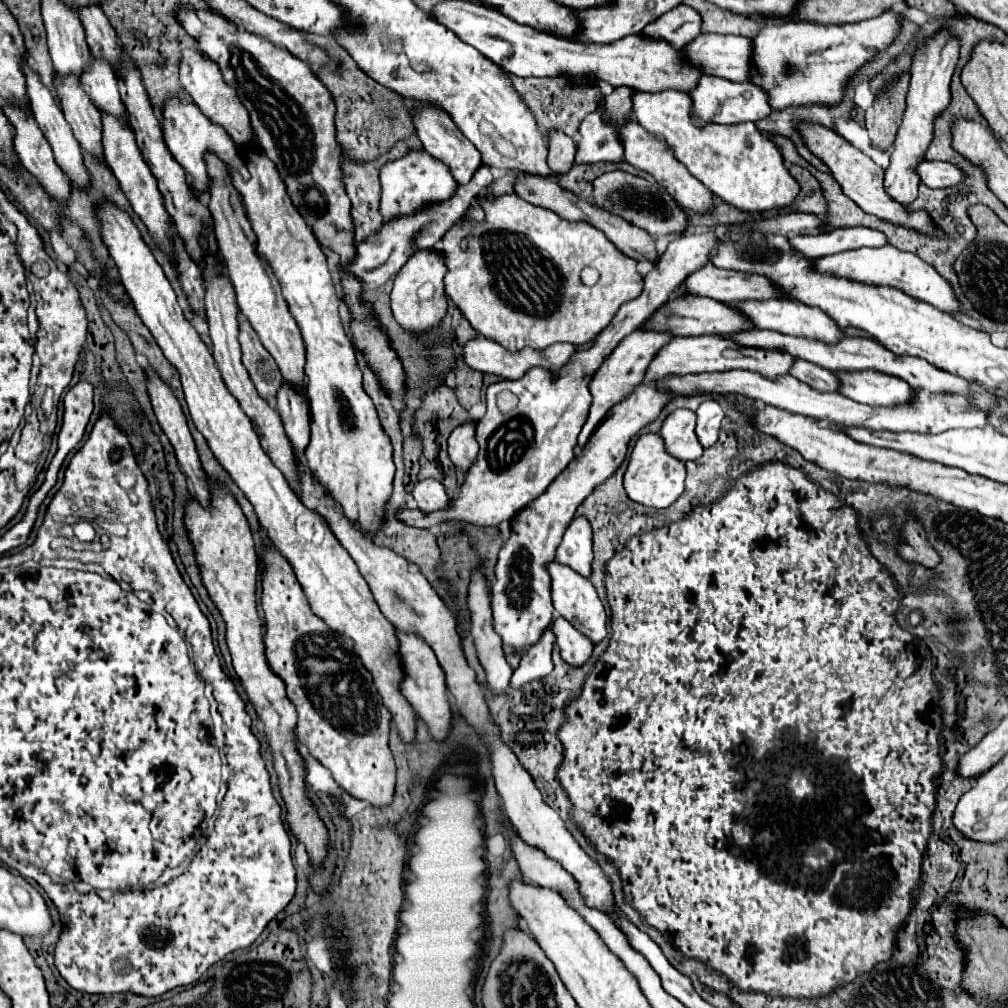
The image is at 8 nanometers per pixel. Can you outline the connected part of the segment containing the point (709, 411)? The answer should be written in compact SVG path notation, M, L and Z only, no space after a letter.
M706 399L696 409L696 437L704 449L716 443L722 419L724 419L724 411L720 403L714 399Z

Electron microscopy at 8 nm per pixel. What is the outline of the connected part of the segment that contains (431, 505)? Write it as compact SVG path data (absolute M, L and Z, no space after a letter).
M424 479L424 481L418 481L412 489L412 497L416 499L418 507L422 511L436 511L436 509L444 509L448 507L450 499L446 497L446 491L444 491L444 485L436 479Z

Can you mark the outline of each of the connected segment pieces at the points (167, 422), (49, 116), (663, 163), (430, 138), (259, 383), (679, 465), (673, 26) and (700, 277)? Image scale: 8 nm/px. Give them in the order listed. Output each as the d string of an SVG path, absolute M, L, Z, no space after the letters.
M146 375L146 387L148 387L148 395L150 395L150 401L152 401L152 407L154 407L154 413L156 413L156 419L162 427L162 431L168 435L174 451L176 451L176 457L178 457L178 463L182 467L182 471L186 473L188 477L188 483L190 483L190 489L196 491L196 495L200 495L200 499L208 499L208 483L204 483L204 469L202 469L202 463L198 459L198 451L196 451L196 445L194 445L194 439L188 431L188 423L186 423L186 417L182 413L182 407L174 395L174 391L170 389L168 383L164 383L160 377L158 379L152 379Z
M26 63L22 65L22 73L26 77L26 87L28 87L28 97L30 97L30 107L32 107L32 115L34 119L40 123L40 129L44 131L44 137L48 139L56 163L60 165L60 169L66 173L66 177L78 185L88 185L88 171L84 171L84 163L82 163L82 153L80 153L80 145L76 143L76 137L70 129L70 125L66 123L56 99L52 97L52 93L40 83L40 77L36 75L36 71Z
M634 119L626 121L620 129L618 129L618 141L624 147L624 159L634 165L640 171L646 171L648 175L652 175L656 179L656 183L660 183L684 209L692 209L692 211L710 211L714 207L712 201L712 193L698 181L694 179L688 169L676 161L672 147L654 133L648 133L644 127L640 127L640 123L636 123Z
M424 107L422 111L412 111L410 115L412 115L412 123L414 123L414 127L416 127L418 139L422 141L424 149L426 149L432 157L440 159L442 163L446 163L446 165L450 167L456 183L460 183L460 185L468 183L468 181L472 179L474 171L476 171L476 169L480 167L480 163L482 163L480 151L476 151L476 147L474 147L468 139L464 139L462 131L452 123L452 119L450 119L442 109Z
M240 317L238 341L242 345L242 363L248 369L258 393L266 399L268 395L272 395L280 389L282 373L278 371L278 365L274 363L270 353L262 347L250 321L244 317Z
M648 433L648 435L642 435L632 449L628 469L624 473L624 489L634 503L654 507L654 509L664 509L664 507L670 507L682 495L684 477L686 477L684 463L664 451L660 435Z
M678 5L672 11L664 13L660 19L652 21L642 29L642 35L650 39L668 41L672 47L684 47L696 35L700 35L700 15L692 7Z
M706 263L698 271L690 273L682 281L688 295L710 297L722 303L736 303L742 299L772 299L782 297L780 291L758 275L744 275L740 271L718 269L712 263Z

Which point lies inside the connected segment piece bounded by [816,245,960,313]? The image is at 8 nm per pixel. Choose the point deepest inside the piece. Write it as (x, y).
(886, 265)

